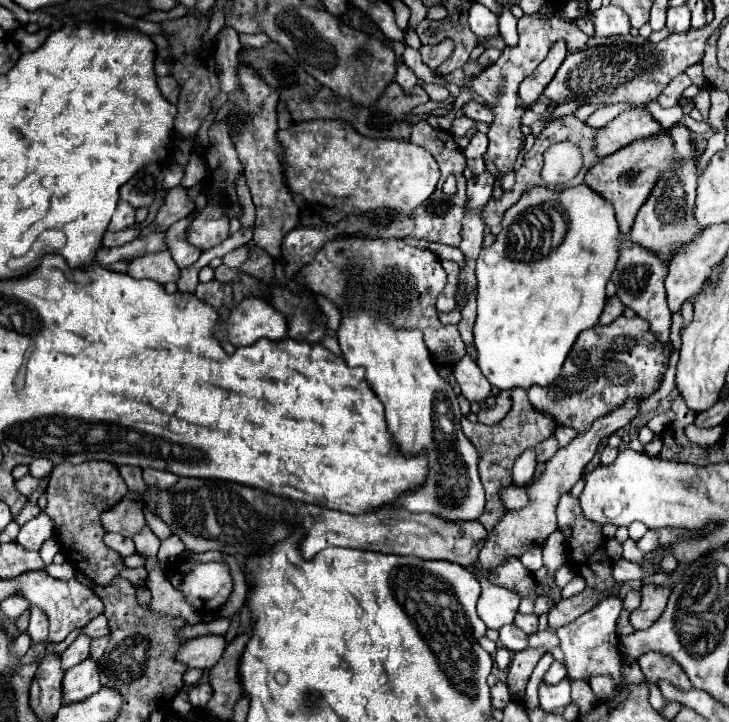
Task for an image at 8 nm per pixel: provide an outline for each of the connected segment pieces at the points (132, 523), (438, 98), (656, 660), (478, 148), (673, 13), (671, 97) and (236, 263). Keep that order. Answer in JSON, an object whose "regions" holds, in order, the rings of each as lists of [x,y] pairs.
{"regions":[[[[123,498],[103,514],[103,526],[107,532],[117,532],[125,538],[133,538],[147,526],[147,520],[141,506],[133,498]]],[[[425,84],[423,86],[425,92],[429,94],[430,100],[435,100],[435,102],[443,102],[449,98],[449,90],[443,88],[443,86],[435,86],[435,84]]],[[[647,652],[637,662],[639,662],[645,678],[651,684],[657,684],[659,680],[667,680],[683,692],[691,690],[691,684],[689,684],[689,678],[685,676],[685,672],[681,672],[681,668],[677,668],[677,664],[673,660],[669,660],[665,654]]],[[[477,132],[471,138],[469,146],[465,148],[465,154],[467,154],[467,158],[481,158],[485,152],[487,152],[487,136],[483,132]]],[[[677,6],[677,8],[669,8],[667,10],[667,24],[665,28],[671,34],[683,34],[687,30],[691,30],[691,14],[687,6]]],[[[687,74],[677,76],[677,78],[659,94],[657,102],[661,104],[661,108],[671,108],[671,106],[675,106],[677,100],[679,100],[679,96],[681,96],[681,92],[683,92],[689,84],[691,84],[691,80],[689,80]]],[[[239,246],[233,252],[223,256],[223,264],[229,266],[229,268],[239,268],[247,260],[247,256],[249,256],[249,248],[247,246]]]]}

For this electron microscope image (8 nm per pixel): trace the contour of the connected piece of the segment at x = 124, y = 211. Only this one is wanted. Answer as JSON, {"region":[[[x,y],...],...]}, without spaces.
{"region":[[[119,202],[109,224],[109,232],[121,232],[125,228],[131,228],[133,224],[135,224],[135,208],[125,202]]]}

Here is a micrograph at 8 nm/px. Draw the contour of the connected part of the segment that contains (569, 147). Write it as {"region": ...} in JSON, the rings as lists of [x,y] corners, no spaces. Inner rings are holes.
{"region":[[[563,142],[557,148],[555,144],[545,152],[545,166],[541,176],[547,186],[565,185],[579,173],[582,165],[582,155],[577,146]]]}

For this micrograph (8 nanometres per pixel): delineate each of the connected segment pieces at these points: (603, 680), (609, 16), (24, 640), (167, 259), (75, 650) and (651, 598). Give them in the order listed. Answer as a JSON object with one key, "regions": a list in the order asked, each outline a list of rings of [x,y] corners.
{"regions":[[[[607,676],[591,678],[589,684],[591,684],[593,694],[597,696],[597,700],[609,700],[609,698],[615,696],[615,684],[613,684],[613,680],[609,680]]],[[[605,6],[599,10],[591,10],[595,22],[595,36],[615,36],[615,34],[629,34],[631,20],[629,16],[617,6]]],[[[21,632],[21,634],[15,638],[15,642],[13,642],[13,652],[15,652],[17,656],[23,656],[29,648],[31,648],[31,636],[27,636],[25,632]]],[[[169,250],[155,252],[155,254],[145,254],[141,258],[131,260],[127,274],[133,276],[133,278],[139,278],[139,280],[149,278],[149,280],[155,280],[159,284],[179,280],[179,268],[177,268],[175,260],[171,258]]],[[[81,634],[81,636],[61,654],[61,658],[63,658],[63,668],[67,670],[67,668],[83,662],[83,660],[89,656],[89,648],[91,648],[91,638],[85,636],[85,634]]],[[[643,586],[641,592],[643,592],[641,606],[631,614],[631,624],[637,630],[651,626],[661,616],[661,612],[665,610],[671,588],[667,588],[667,586]]]]}

